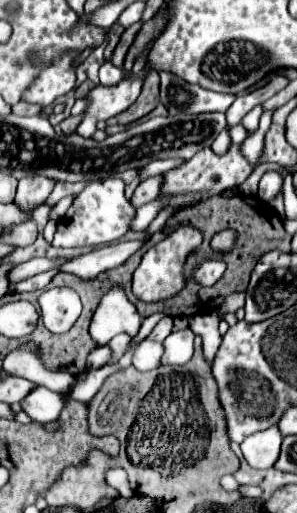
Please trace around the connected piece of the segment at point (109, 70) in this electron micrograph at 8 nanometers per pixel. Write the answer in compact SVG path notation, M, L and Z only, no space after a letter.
M106 61L100 67L100 85L116 85L120 79L124 79L126 75L130 75L126 69L114 67L110 61Z

